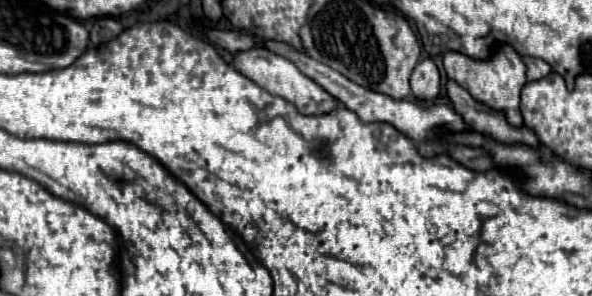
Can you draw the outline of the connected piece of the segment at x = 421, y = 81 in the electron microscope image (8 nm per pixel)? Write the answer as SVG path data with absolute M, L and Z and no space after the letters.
M431 59L421 61L411 75L411 91L419 101L431 101L437 97L441 87L439 71Z

